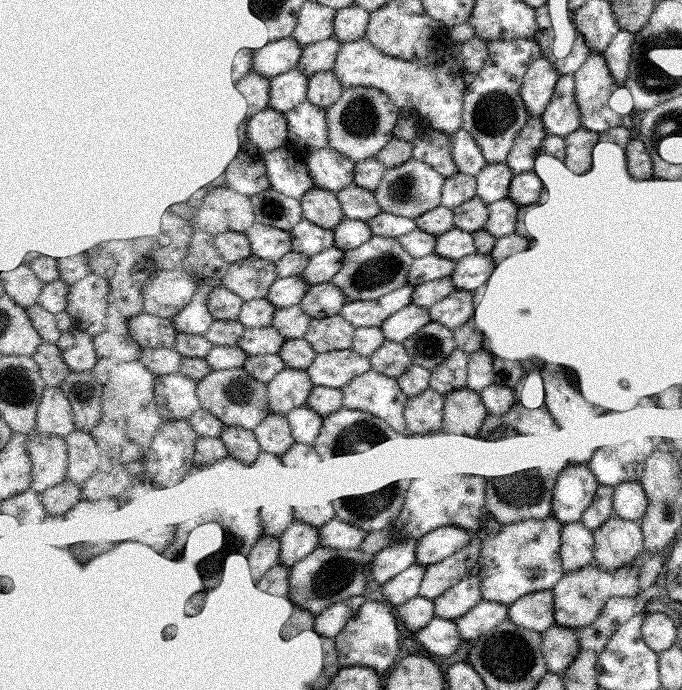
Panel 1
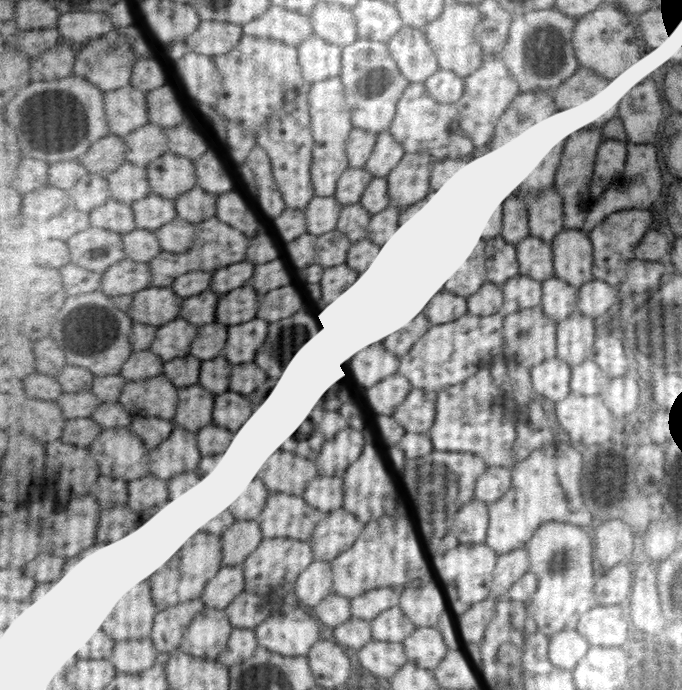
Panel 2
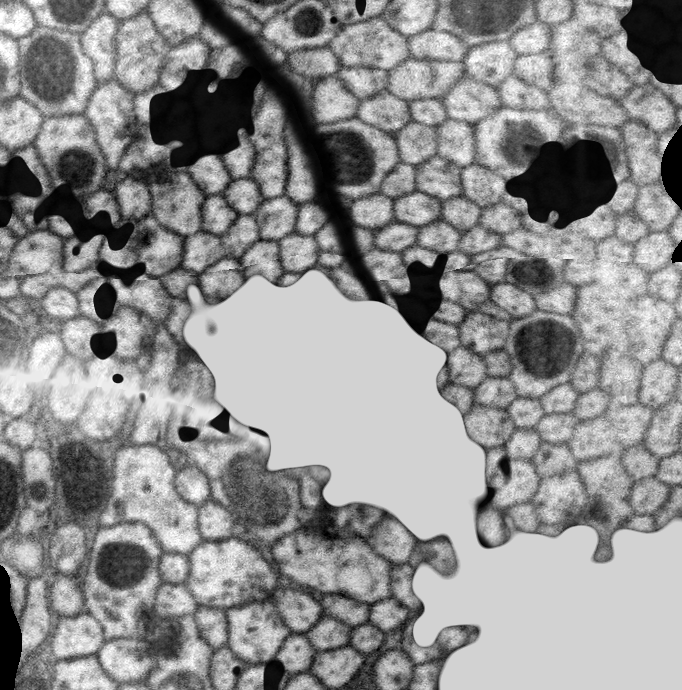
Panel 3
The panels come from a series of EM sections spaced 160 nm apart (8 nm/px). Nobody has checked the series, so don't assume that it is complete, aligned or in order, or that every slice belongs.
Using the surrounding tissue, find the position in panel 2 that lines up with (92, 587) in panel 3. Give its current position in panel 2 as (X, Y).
(587, 581)

